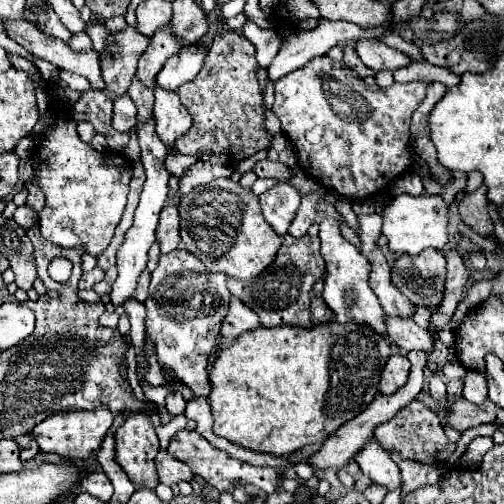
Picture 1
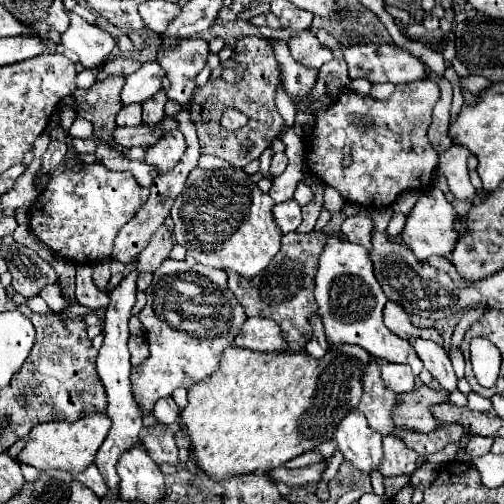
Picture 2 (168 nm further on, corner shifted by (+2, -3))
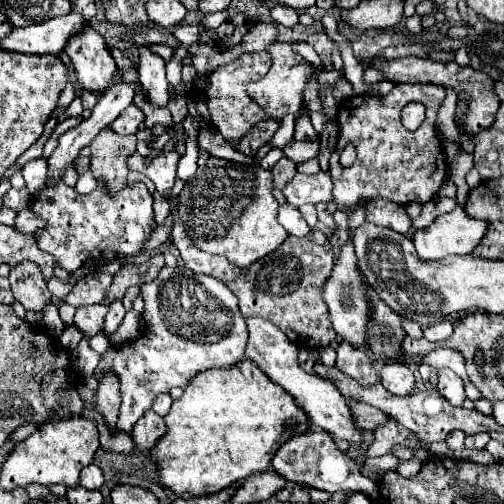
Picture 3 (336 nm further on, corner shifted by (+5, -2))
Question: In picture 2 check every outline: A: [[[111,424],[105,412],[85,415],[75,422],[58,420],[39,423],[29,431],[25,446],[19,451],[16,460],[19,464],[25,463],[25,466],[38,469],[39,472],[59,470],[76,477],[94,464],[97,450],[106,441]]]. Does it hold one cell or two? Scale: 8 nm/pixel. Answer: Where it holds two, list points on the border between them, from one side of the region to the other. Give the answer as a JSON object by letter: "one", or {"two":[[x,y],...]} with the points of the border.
{"A":"one"}

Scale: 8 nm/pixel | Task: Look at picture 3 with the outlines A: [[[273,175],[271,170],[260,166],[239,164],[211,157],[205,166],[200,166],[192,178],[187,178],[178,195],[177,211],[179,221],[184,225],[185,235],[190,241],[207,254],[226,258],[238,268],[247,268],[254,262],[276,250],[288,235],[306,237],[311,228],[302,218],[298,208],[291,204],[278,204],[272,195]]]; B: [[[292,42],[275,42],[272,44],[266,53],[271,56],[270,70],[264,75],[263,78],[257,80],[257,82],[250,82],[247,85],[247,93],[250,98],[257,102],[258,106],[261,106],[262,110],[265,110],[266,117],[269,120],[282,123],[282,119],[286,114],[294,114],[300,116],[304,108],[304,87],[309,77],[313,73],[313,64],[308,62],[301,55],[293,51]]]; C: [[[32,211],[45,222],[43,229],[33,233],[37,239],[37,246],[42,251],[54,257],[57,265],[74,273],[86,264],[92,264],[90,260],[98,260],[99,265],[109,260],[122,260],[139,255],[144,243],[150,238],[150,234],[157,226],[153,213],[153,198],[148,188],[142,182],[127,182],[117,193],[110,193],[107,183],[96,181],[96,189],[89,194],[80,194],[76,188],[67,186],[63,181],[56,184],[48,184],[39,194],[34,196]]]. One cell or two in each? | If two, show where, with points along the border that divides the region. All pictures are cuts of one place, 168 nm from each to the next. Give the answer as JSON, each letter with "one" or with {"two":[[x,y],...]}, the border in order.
{"A":{"two":[[279,205],[276,211],[276,219],[289,234]]},"B":"one","C":"one"}

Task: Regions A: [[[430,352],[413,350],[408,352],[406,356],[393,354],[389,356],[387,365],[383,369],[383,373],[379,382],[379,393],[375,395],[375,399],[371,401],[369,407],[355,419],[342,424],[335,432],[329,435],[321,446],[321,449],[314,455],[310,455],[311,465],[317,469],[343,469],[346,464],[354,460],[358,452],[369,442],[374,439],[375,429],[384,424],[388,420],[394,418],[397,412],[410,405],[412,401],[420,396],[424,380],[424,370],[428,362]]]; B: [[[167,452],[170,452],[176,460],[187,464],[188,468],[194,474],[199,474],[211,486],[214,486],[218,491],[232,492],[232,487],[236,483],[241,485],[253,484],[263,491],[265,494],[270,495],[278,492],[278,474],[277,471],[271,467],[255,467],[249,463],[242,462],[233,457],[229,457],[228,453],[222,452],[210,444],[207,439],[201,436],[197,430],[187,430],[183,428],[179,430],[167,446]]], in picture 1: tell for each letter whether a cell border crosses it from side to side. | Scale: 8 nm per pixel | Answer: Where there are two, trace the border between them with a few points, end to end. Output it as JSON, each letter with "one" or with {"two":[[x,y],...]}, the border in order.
{"A":{"two":[[406,356],[409,362],[406,381],[392,393],[387,395],[379,393]]},"B":"one"}

